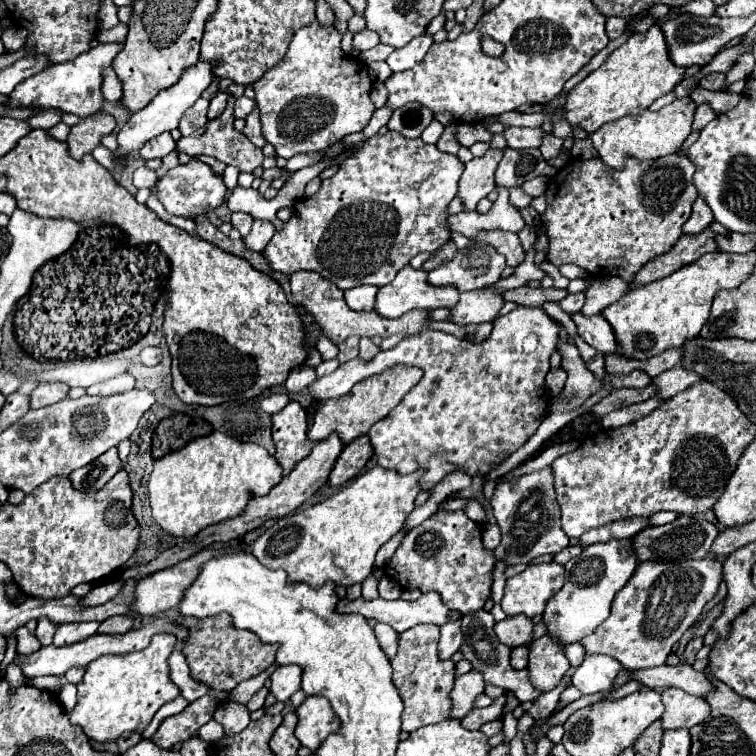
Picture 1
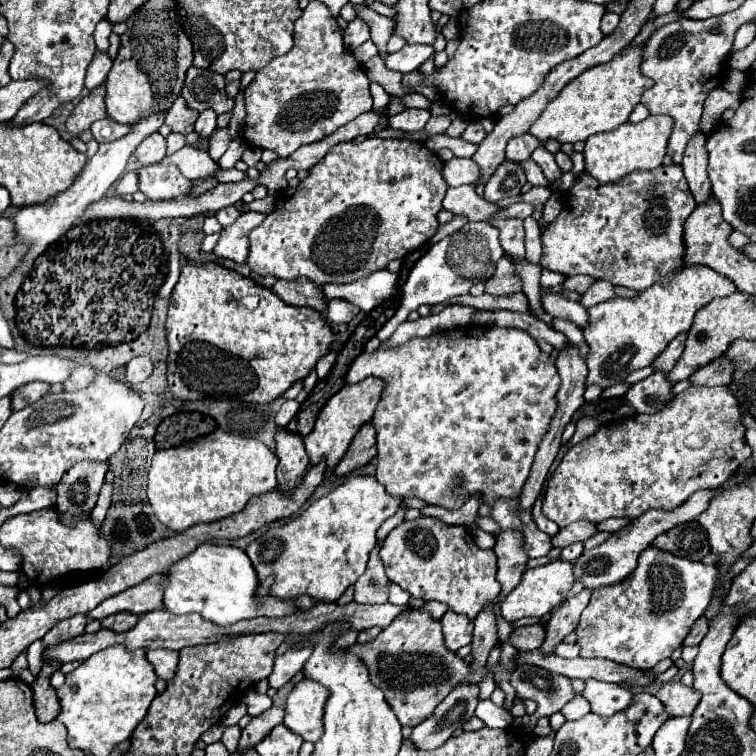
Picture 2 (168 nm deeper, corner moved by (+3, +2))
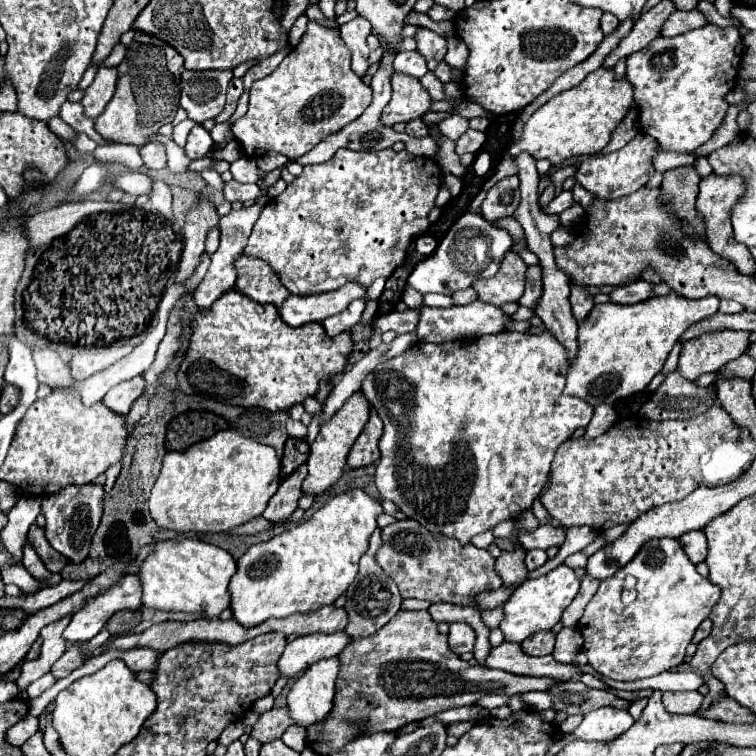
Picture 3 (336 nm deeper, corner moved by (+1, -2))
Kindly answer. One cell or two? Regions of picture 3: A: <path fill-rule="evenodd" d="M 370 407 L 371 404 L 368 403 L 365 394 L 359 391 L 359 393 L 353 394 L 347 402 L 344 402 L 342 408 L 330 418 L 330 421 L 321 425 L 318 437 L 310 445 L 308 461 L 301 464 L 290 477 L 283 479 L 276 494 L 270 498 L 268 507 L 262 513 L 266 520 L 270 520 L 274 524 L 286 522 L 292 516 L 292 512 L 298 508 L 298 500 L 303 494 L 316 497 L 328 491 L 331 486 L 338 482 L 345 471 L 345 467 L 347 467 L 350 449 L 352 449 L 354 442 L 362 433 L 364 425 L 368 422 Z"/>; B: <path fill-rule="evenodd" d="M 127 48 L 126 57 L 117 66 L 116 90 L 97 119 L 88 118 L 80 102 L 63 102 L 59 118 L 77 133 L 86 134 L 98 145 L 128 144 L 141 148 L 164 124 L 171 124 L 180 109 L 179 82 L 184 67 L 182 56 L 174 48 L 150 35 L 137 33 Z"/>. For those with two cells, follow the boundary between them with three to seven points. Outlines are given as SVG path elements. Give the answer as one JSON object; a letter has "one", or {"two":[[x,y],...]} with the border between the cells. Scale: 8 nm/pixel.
{"A":{"two":[[305,463],[306,474],[301,485],[303,493]]},"B":{"two":[[95,119],[93,121],[93,128],[105,143]]}}

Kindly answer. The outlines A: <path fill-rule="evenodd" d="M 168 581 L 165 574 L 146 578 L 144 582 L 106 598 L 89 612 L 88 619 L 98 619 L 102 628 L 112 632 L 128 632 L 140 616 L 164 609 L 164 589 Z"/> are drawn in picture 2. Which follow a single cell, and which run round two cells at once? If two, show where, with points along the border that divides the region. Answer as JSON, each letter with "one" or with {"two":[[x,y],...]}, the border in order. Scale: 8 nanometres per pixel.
{"A":{"two":[[138,617],[130,611],[120,611],[106,616],[101,621]]}}

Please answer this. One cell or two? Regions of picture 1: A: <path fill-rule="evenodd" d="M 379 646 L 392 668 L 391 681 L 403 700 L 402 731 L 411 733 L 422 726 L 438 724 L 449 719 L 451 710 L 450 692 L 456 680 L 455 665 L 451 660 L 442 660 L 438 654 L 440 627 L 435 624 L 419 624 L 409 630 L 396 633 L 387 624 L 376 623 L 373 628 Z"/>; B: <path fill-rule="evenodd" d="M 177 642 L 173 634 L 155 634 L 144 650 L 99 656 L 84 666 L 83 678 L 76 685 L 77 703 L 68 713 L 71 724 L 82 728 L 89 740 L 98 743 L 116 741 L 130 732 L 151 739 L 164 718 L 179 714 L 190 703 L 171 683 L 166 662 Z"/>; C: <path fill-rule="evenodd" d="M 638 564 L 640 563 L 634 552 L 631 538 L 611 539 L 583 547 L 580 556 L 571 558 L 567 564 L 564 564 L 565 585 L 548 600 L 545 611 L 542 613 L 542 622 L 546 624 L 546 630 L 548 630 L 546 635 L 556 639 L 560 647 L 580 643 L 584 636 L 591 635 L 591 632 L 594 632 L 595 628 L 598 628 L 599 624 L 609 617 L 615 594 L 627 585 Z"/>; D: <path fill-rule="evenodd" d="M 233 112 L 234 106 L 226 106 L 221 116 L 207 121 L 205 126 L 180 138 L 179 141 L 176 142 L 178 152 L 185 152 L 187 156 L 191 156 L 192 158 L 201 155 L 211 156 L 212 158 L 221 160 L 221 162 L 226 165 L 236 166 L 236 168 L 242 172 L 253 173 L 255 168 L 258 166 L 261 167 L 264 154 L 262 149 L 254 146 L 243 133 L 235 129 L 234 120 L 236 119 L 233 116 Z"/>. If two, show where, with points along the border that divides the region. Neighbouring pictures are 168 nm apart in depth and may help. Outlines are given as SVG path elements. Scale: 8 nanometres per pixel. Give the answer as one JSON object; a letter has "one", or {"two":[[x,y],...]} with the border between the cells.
{"A":{"two":[[398,633],[397,649],[389,658]]},"B":{"two":[[179,695],[169,699],[152,716],[148,726],[140,733]]},"C":"one","D":"one"}

